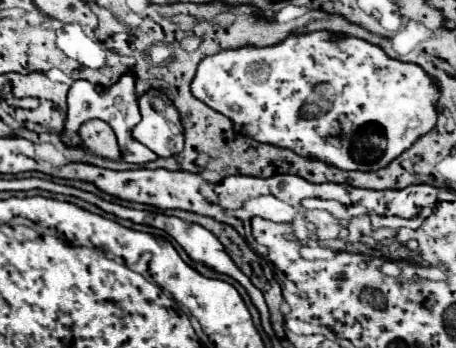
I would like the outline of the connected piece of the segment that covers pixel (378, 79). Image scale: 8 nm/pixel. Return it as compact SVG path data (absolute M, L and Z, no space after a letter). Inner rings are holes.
M328 31L292 35L272 47L242 47L210 55L200 61L196 75L190 83L190 91L196 99L208 103L214 111L230 117L230 121L234 123L234 131L238 129L236 133L260 143L290 149L300 157L320 159L324 163L330 163L332 167L346 171L378 171L390 165L420 135L428 133L436 125L438 89L422 67L390 59L380 47L370 45L362 39L332 35ZM318 83L328 83L332 87L334 105L322 117L304 119L300 117L300 107ZM344 115L350 117L350 133L346 133L340 125L340 119Z

